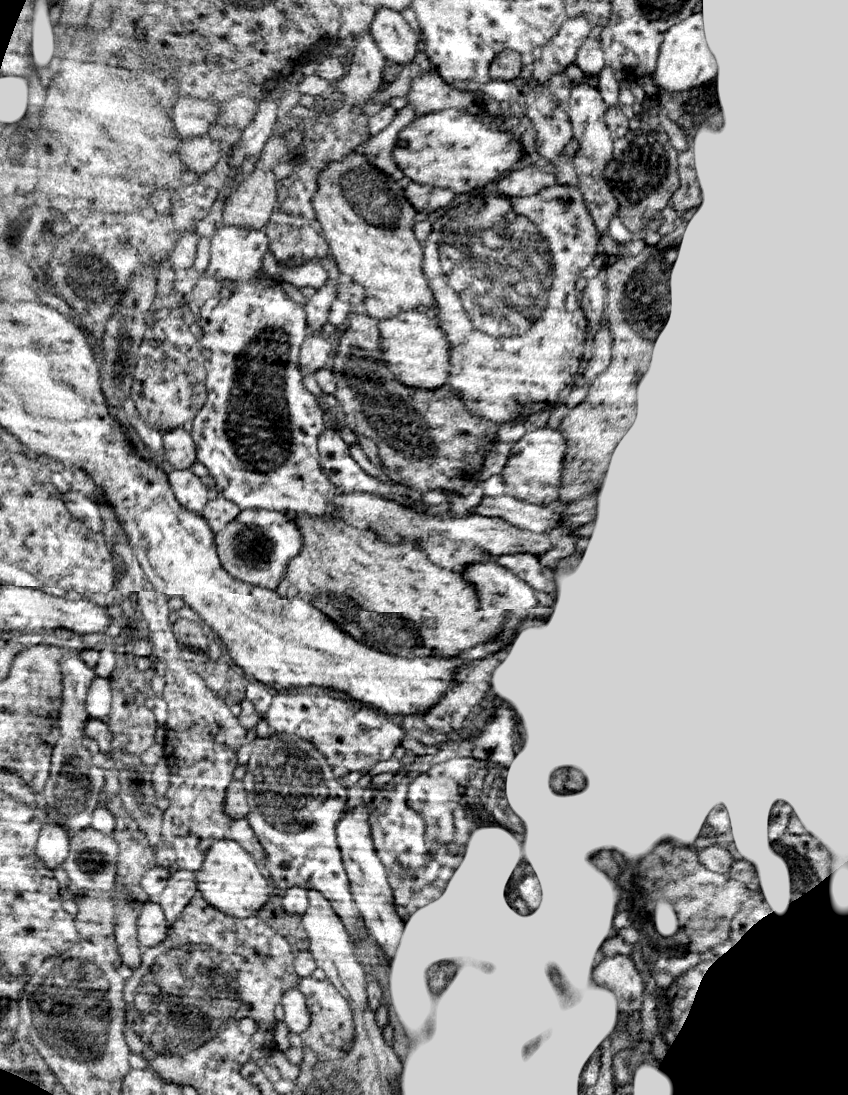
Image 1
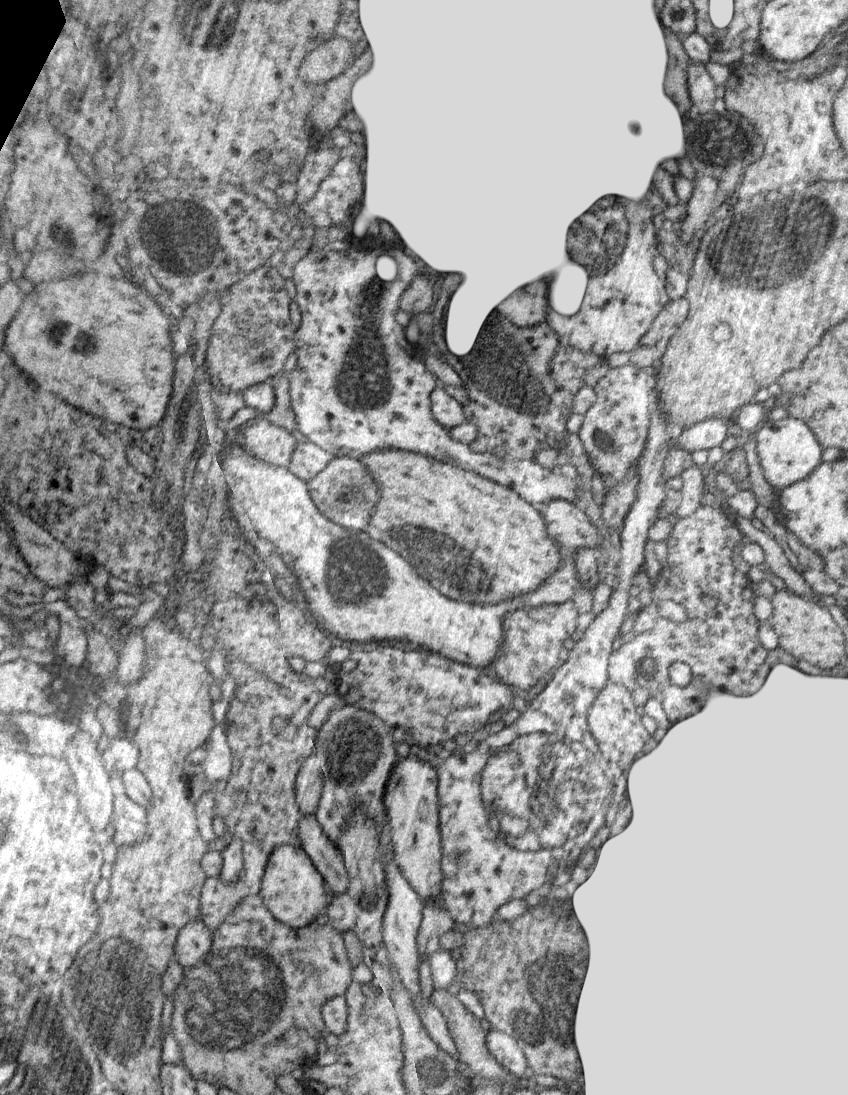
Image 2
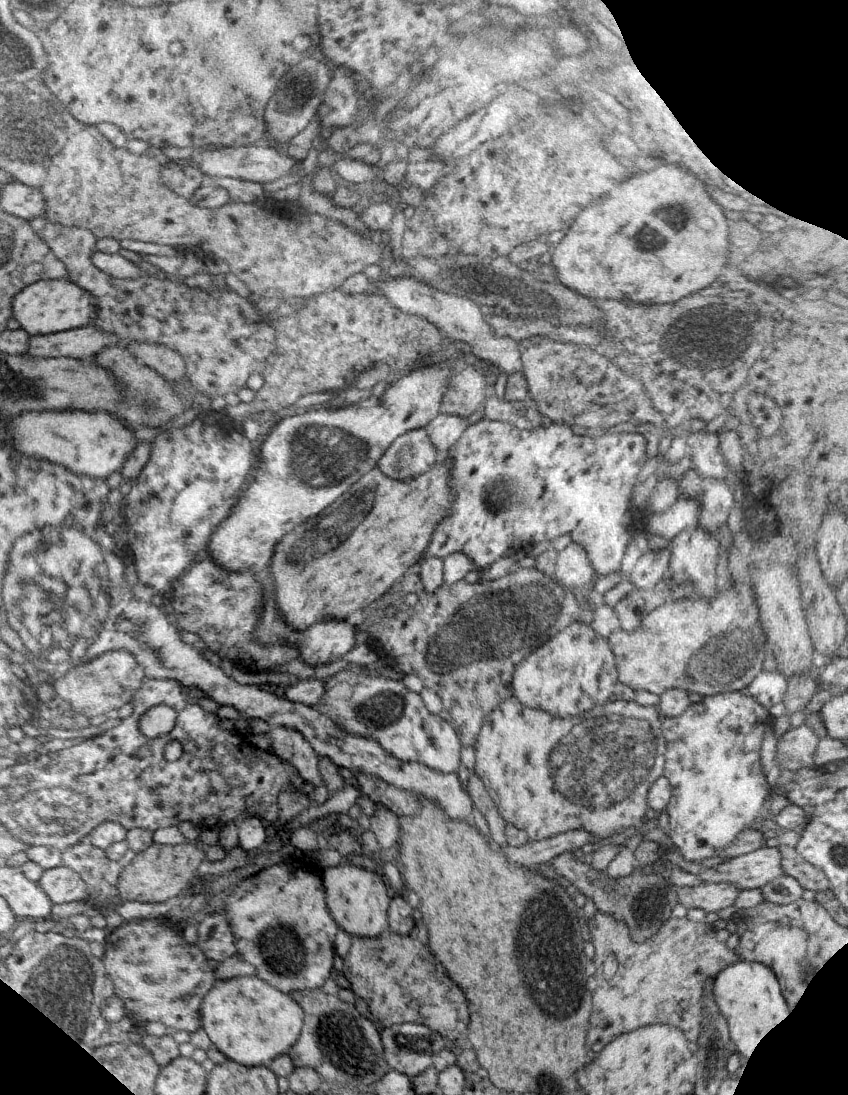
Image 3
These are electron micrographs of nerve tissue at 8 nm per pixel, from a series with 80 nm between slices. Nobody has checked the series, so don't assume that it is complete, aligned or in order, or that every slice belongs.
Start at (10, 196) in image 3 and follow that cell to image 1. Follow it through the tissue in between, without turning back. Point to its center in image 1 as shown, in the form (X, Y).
(153, 928)

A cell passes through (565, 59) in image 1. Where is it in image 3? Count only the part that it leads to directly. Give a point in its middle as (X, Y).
(811, 878)

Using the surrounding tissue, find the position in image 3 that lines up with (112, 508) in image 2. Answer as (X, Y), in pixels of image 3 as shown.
(480, 221)

